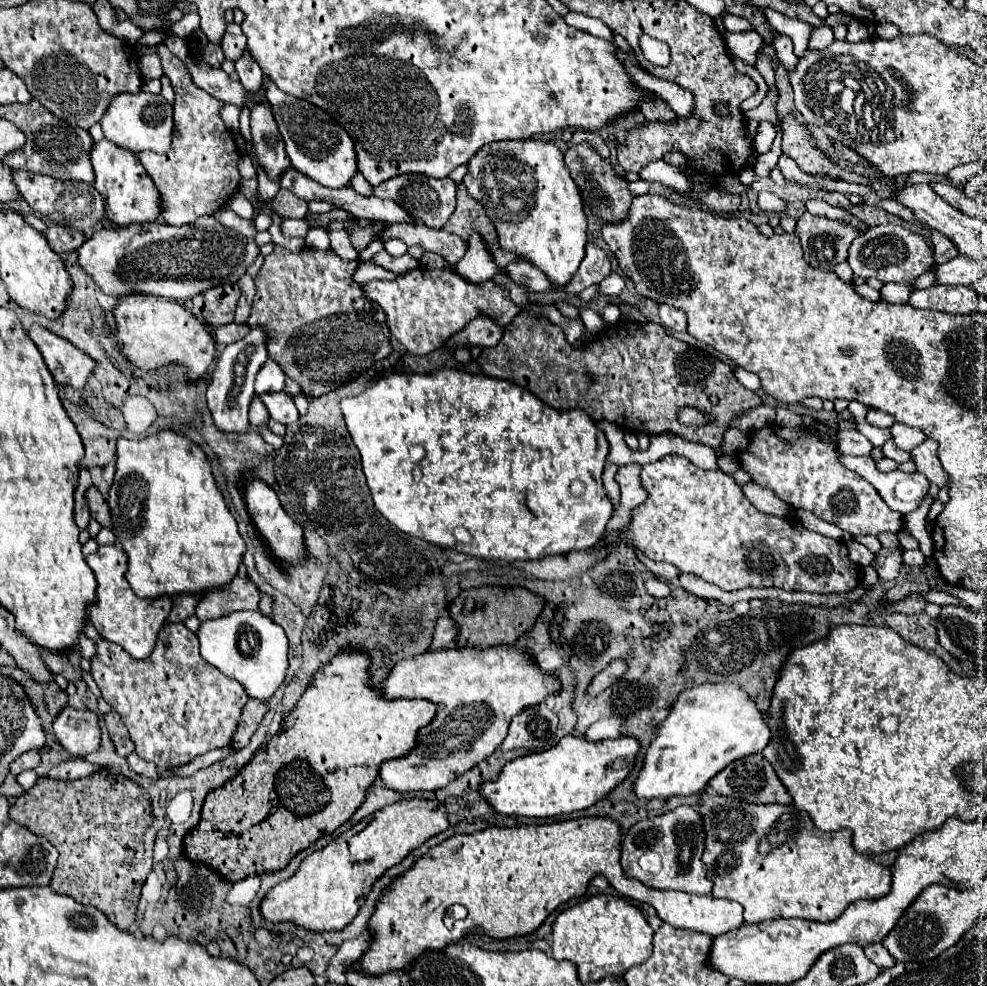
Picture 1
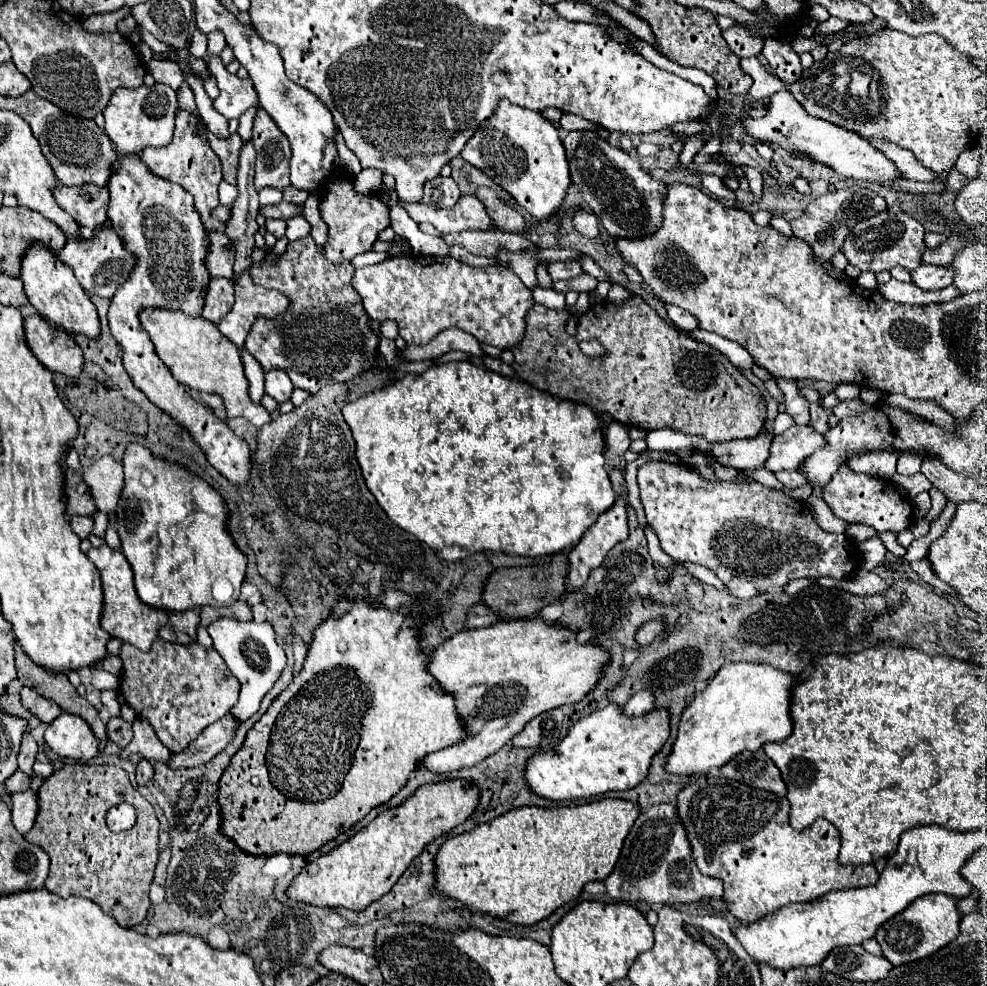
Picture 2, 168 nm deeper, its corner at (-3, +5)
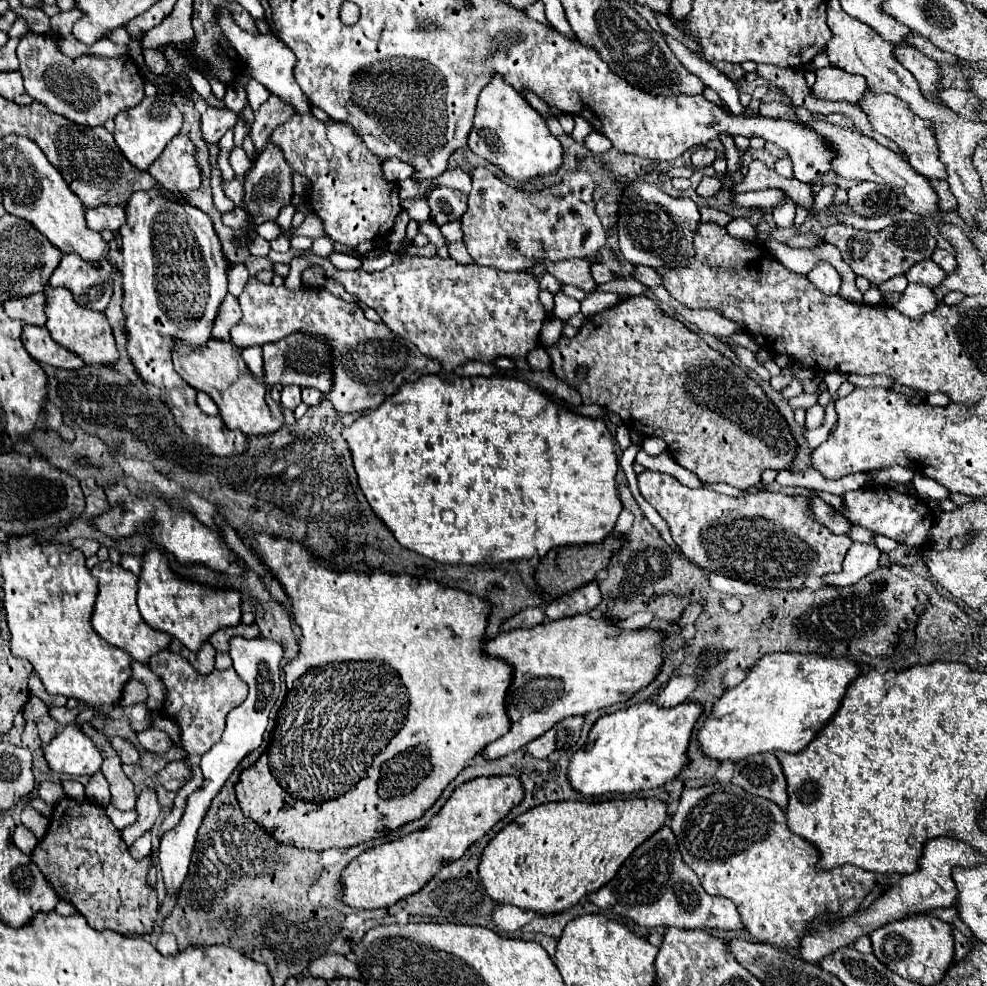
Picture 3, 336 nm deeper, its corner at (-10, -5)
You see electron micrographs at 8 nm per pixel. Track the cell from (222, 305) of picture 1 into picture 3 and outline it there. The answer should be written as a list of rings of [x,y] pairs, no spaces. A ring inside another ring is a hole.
[[[227,294],[219,306],[219,314],[213,324],[213,336],[219,340],[229,340],[229,330],[239,322],[239,318],[241,318],[241,310],[237,298],[233,294]]]

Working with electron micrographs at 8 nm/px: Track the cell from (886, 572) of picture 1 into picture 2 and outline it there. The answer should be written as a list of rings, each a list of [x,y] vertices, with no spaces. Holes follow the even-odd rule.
[[[872,536],[868,540],[864,540],[860,544],[860,552],[862,554],[862,566],[865,570],[872,571],[875,567],[884,562],[884,556],[886,556],[886,548],[884,544],[880,542],[878,536]]]

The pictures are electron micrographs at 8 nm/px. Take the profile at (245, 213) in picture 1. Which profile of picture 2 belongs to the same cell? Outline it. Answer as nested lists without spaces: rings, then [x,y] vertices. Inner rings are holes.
[[[222,182],[220,188],[218,188],[218,196],[220,196],[220,202],[224,206],[230,206],[230,204],[234,204],[234,200],[238,196],[238,188],[236,186],[230,186],[228,182]]]

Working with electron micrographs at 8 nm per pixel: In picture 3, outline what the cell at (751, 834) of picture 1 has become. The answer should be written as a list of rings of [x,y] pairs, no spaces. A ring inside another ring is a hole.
[[[709,784],[695,790],[685,788],[671,820],[671,830],[677,836],[683,862],[699,876],[707,894],[733,900],[751,940],[777,948],[795,950],[799,934],[811,926],[815,916],[821,916],[827,910],[835,916],[853,914],[877,884],[877,874],[863,872],[855,866],[821,870],[817,866],[821,856],[819,850],[789,830],[787,814],[783,814],[775,802],[751,796],[735,784]]]

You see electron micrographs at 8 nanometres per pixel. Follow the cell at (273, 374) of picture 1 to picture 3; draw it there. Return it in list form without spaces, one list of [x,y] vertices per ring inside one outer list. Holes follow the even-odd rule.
[[[283,386],[281,406],[295,410],[299,404],[301,404],[301,388],[299,386]]]

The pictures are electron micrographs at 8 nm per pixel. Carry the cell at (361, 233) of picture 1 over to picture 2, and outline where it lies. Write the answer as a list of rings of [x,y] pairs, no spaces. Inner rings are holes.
[[[334,168],[334,172],[324,178],[324,184],[320,184],[320,190],[320,216],[328,226],[328,240],[322,246],[324,256],[330,262],[340,264],[344,260],[350,262],[362,252],[368,252],[376,242],[378,234],[390,224],[388,204],[384,204],[382,192],[358,194],[352,186],[352,174],[348,174],[344,168]]]

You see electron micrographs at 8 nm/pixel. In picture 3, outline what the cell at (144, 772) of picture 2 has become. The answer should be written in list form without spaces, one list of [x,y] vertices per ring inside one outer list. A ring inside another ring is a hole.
[[[141,786],[141,794],[137,798],[137,824],[133,824],[131,828],[123,830],[123,838],[127,844],[131,844],[139,834],[143,834],[145,830],[151,830],[157,816],[159,816],[159,804],[157,804],[157,792],[149,786]]]

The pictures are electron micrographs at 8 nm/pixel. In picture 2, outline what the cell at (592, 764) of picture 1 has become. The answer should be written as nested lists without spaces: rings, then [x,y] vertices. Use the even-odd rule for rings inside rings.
[[[608,704],[580,718],[558,748],[532,756],[524,776],[532,792],[552,800],[578,800],[600,796],[610,790],[630,790],[648,776],[652,758],[662,750],[668,736],[670,712],[666,708],[628,716],[622,706]]]

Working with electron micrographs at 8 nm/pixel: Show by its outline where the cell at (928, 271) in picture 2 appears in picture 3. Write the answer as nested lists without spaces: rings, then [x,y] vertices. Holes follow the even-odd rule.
[[[913,282],[903,292],[903,298],[899,300],[897,310],[901,314],[907,314],[909,318],[919,318],[921,314],[933,312],[937,308],[937,304],[939,304],[939,300],[937,300],[933,288]]]

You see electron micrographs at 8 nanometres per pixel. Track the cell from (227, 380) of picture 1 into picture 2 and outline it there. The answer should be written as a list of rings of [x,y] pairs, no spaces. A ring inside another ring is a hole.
[[[198,394],[198,398],[200,398],[208,408],[212,408],[212,410],[216,410],[216,412],[220,412],[220,410],[224,408],[222,398],[216,396],[216,394]]]

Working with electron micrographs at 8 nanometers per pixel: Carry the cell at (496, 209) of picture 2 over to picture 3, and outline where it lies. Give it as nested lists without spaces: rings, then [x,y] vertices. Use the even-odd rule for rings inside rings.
[[[477,168],[471,176],[473,190],[469,194],[469,208],[461,218],[463,232],[465,232],[465,246],[475,262],[481,266],[491,266],[505,272],[519,272],[533,266],[533,258],[547,258],[547,260],[567,260],[567,258],[587,258],[597,252],[605,244],[605,230],[597,214],[593,212],[593,188],[597,186],[593,176],[581,168],[567,172],[563,182],[551,190],[543,192],[521,192],[507,186],[503,180],[493,176],[485,168]]]

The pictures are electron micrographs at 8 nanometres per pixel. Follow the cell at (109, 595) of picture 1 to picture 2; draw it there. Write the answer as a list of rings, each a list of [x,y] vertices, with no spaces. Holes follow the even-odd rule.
[[[100,546],[100,548],[92,548],[88,552],[88,558],[96,564],[100,578],[102,578],[102,590],[104,590],[104,608],[102,608],[102,628],[114,636],[120,638],[128,644],[134,644],[140,650],[150,650],[152,642],[158,636],[158,630],[168,622],[166,612],[154,610],[144,606],[134,590],[134,582],[132,582],[132,568],[128,564],[128,560],[124,560],[124,554],[120,550],[112,550],[110,546]]]

